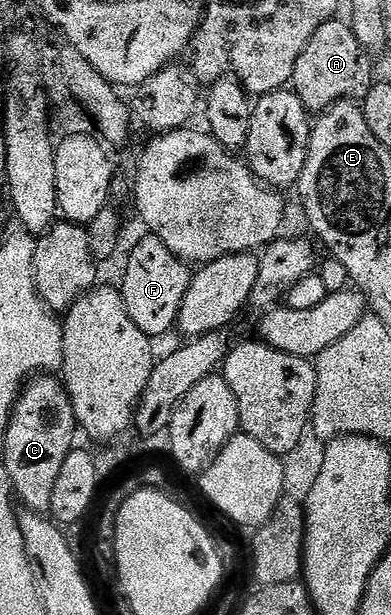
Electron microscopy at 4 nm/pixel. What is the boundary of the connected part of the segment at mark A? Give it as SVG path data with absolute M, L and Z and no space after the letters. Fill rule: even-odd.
M337 18L326 22L318 26L318 30L314 30L314 38L306 42L306 50L302 50L298 66L294 66L291 91L312 114L322 113L331 104L343 100L359 101L374 83L372 60L368 56L371 56L369 49L360 45L347 19Z

